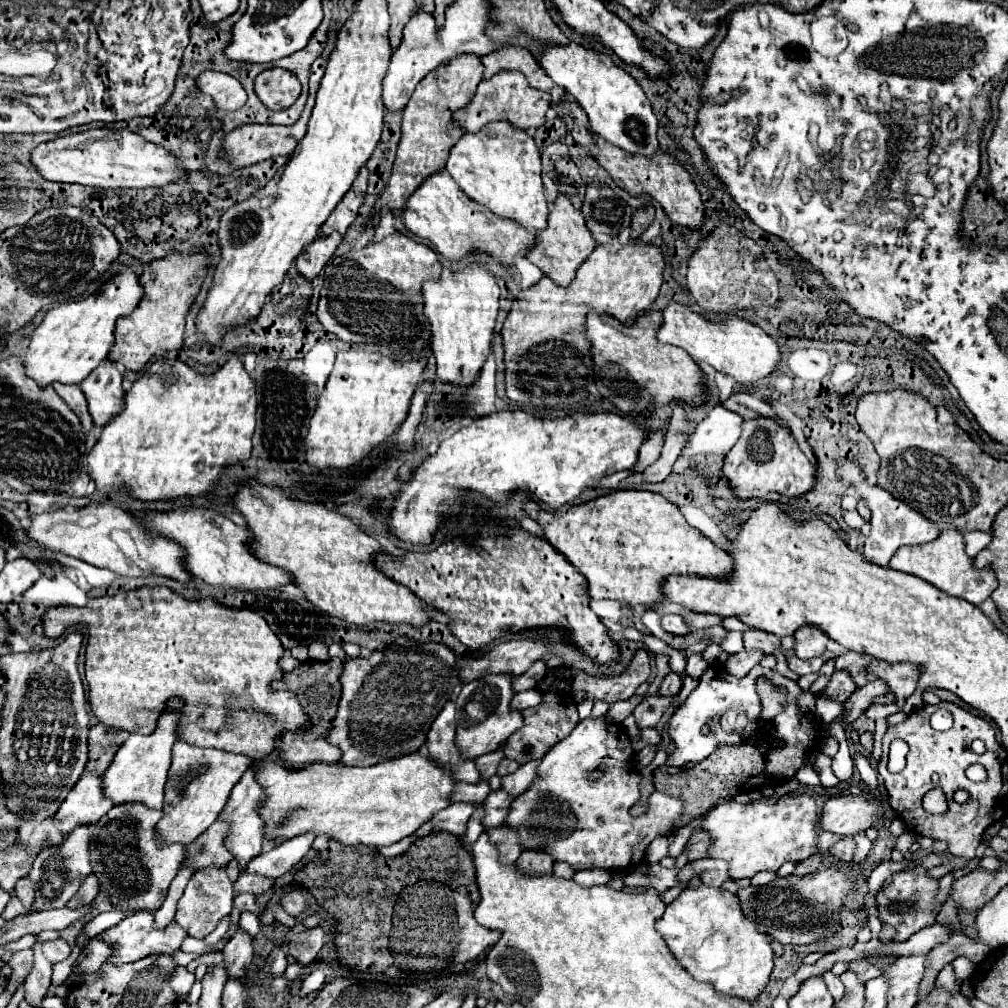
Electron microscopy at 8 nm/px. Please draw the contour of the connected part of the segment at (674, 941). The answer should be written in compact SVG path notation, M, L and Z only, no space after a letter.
M706 884L686 888L666 906L664 916L656 922L656 930L666 940L672 956L680 960L680 966L696 980L710 982L720 994L752 1002L770 980L774 968L770 940L746 920L736 894Z

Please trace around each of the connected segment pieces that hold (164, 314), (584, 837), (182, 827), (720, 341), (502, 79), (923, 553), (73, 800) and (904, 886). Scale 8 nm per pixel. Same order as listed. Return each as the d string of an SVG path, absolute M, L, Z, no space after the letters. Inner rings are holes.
M172 252L166 258L154 260L152 264L144 266L144 272L140 276L140 284L144 284L144 298L130 316L118 318L108 360L120 362L126 370L140 372L148 364L148 360L160 356L160 352L180 350L184 338L184 320L190 304L200 292L202 280L206 278L208 262L210 256L206 256L204 252L194 256L180 256Z
M588 718L580 722L564 740L560 740L542 756L536 772L536 782L524 794L512 800L504 824L508 828L518 830L520 846L524 850L544 850L556 862L568 862L574 870L602 868L612 872L612 870L624 870L628 866L640 864L644 860L650 842L656 836L664 836L670 830L674 830L674 820L678 820L682 814L682 802L674 796L654 792L648 798L646 812L640 816L632 816L630 808L640 800L638 784L642 780L642 776L636 774L632 768L632 758L634 758L632 742L620 726L614 726L606 718L600 720ZM596 768L604 772L602 780L588 784L586 778Z
M178 740L172 748L172 766L170 766L170 774L168 774L168 782L166 782L166 796L164 796L164 818L156 826L156 834L160 834L160 842L180 842L186 846L186 844L194 842L204 830L208 830L208 826L212 822L216 822L220 810L224 808L224 804L230 796L230 790L236 786L236 782L248 770L250 762L252 760L242 754L232 754L232 752L224 752L224 750L214 750L214 748L198 748L198 746L190 746L182 740ZM200 766L206 768L206 772L196 776L192 782L184 784L182 788L178 788L178 784L180 784L178 778L188 774L190 770L198 770Z
M670 302L670 306L662 312L664 324L658 330L658 340L664 344L672 344L684 348L692 358L712 366L716 372L732 376L742 386L756 386L760 380L768 378L780 364L778 344L758 326L732 316L722 324L706 322L702 316L694 314L688 306Z
M498 72L490 80L478 84L476 96L472 98L472 102L464 110L454 114L454 120L462 126L464 132L472 132L472 134L476 134L488 122L498 122L498 120L504 120L520 130L534 132L536 128L540 128L544 124L544 114L546 114L548 106L550 106L550 96L542 90L528 86L528 80L524 78L524 74Z
M942 530L942 534L928 544L902 546L900 550L896 550L894 558L890 560L890 568L918 576L918 578L930 582L932 586L936 586L938 590L946 592L948 596L964 598L976 606L982 604L998 586L996 576L992 574L990 568L988 570L976 570L974 568L972 558L968 558L964 552L964 538L956 530Z
M84 772L62 802L54 822L62 834L70 834L76 826L96 824L112 806L102 792L102 776Z
M916 866L910 870L902 870L898 874L892 874L882 890L876 894L876 906L880 910L880 918L896 928L896 940L894 942L904 942L918 930L930 926L936 922L936 910L934 910L934 896L938 892L938 880L930 878L924 868Z

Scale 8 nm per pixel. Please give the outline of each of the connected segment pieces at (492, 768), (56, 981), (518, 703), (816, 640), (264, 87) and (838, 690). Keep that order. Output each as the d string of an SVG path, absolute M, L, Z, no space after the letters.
M496 750L492 754L486 754L486 756L480 756L480 758L474 760L476 762L476 768L478 768L480 776L482 776L482 780L490 780L490 776L496 774L496 766L498 766L498 762L502 758L504 758L504 752L502 750Z
M76 944L76 946L74 946L72 954L67 959L53 966L52 981L50 988L48 988L48 992L46 995L47 997L54 996L55 988L58 985L64 983L69 975L72 973L74 962L79 956L80 950L82 950L82 946L80 946L80 944Z
M526 690L526 692L514 694L512 706L516 706L516 710L526 710L526 708L532 708L532 706L540 704L540 700L542 700L542 692L538 692L538 690Z
M804 626L800 628L796 634L794 634L794 650L796 650L796 656L798 658L814 658L814 656L820 656L824 650L826 650L826 644L830 642L830 638L814 628L814 626Z
M270 68L256 76L254 88L268 110L286 110L300 96L300 80L284 68Z
M834 672L830 676L830 682L826 684L826 688L820 692L820 696L826 696L834 702L846 702L848 694L852 694L856 690L856 684L852 682L848 672Z

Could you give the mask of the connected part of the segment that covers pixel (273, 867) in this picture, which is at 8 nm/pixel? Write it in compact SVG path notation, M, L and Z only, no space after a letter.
M302 834L282 842L280 846L264 850L262 854L258 854L254 860L248 862L244 872L256 872L268 878L280 878L308 854L314 838L316 838L314 834Z

